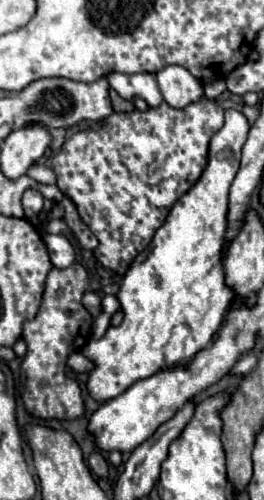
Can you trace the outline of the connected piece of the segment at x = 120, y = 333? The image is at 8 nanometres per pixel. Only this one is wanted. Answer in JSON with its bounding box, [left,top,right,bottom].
[82,110,248,402]

